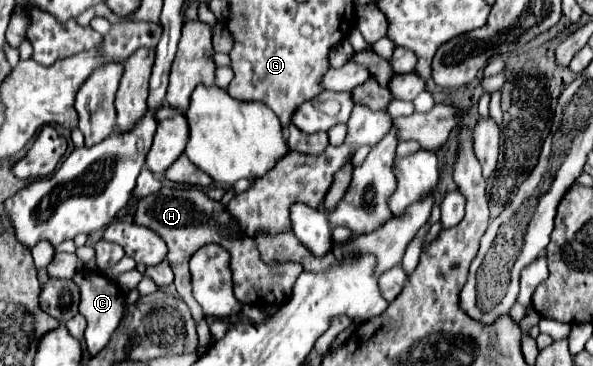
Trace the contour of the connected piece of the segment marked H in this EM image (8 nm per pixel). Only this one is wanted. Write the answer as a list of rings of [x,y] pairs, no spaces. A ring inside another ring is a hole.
[[[163,186],[157,194],[149,194],[137,202],[135,210],[135,224],[147,226],[155,230],[169,246],[167,260],[175,272],[175,286],[179,296],[187,302],[196,323],[201,318],[201,307],[191,292],[191,274],[189,274],[189,258],[193,252],[197,252],[205,244],[219,244],[223,246],[231,260],[229,268],[233,272],[233,294],[239,302],[249,302],[253,306],[277,306],[283,304],[291,296],[291,288],[297,280],[297,276],[303,272],[303,268],[295,262],[285,262],[277,266],[267,266],[259,258],[259,250],[255,244],[255,238],[243,236],[237,230],[237,224],[221,206],[221,202],[211,202],[201,190],[181,190],[181,188],[169,188]]]

